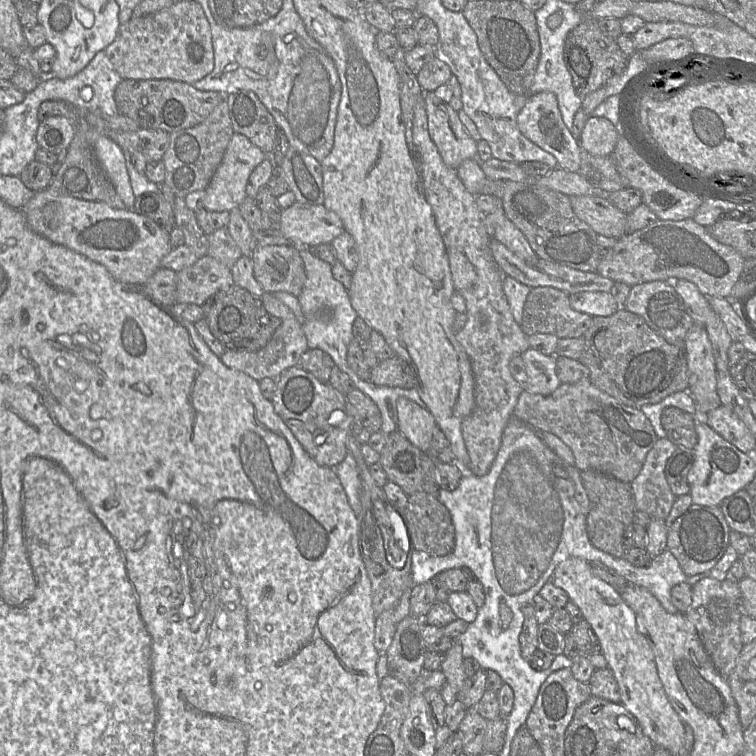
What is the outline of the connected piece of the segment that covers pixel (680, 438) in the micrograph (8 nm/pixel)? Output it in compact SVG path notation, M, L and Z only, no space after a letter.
M666 407L661 413L666 437L677 447L694 449L697 444L696 416L676 407Z

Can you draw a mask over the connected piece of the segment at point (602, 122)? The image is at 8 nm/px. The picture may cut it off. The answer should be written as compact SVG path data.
M589 116L581 131L580 142L594 156L610 156L618 137L616 127L607 118Z

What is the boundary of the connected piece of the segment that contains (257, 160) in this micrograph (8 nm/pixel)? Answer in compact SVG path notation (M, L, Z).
M234 132L220 165L205 189L204 208L211 212L230 212L232 209L239 207L247 197L246 186L250 174L267 156L267 154L255 146L246 136Z

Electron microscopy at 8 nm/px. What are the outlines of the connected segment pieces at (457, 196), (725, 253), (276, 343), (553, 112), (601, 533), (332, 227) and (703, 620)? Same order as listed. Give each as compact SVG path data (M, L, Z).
M424 93L414 107L412 136L419 159L422 189L445 246L453 286L466 304L466 323L455 334L470 359L475 381L475 408L461 424L469 455L468 469L465 470L484 476L497 456L503 431L523 391L523 384L514 379L509 364L514 356L530 348L528 336L510 311L502 288L504 275L492 257L490 239L482 225L482 213L477 208L475 196L465 189L456 169L443 162L430 138Z
M693 219L657 220L620 237L614 248L602 257L596 272L629 286L675 277L694 283L706 297L730 298L745 261L738 251L718 242L709 229Z
M265 292L260 297L266 311L281 320L281 324L274 332L271 340L260 350L226 350L220 357L220 360L225 366L241 371L258 382L266 377L276 379L284 370L292 366L298 366L301 355L308 349L302 325L295 318L292 311L284 303L278 300L273 293Z
M540 92L530 96L517 116L517 125L526 138L555 157L558 168L578 172L580 168L579 144L562 120L555 94Z
M596 470L581 471L582 485L589 498L589 511L586 515L587 535L593 546L616 558L623 558L625 548L622 536L626 527L632 523L635 512L635 498L630 483L624 483L616 478Z
M300 202L281 210L277 227L295 245L306 247L331 243L344 232L340 217L323 204Z
M704 577L692 585L692 603L685 615L695 626L699 639L717 672L728 679L744 646L740 632L742 610L728 598L720 581Z

